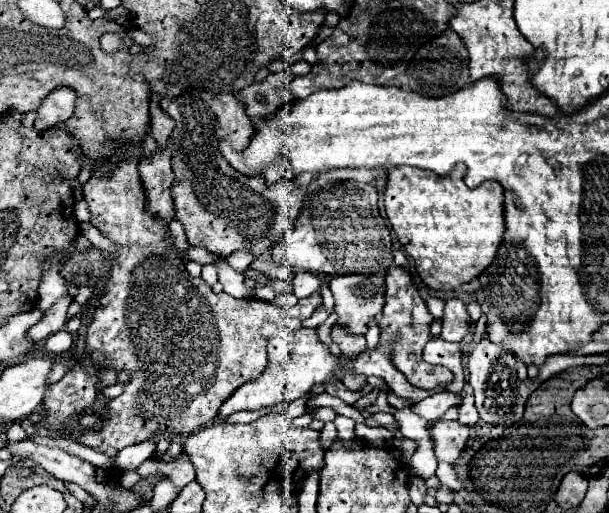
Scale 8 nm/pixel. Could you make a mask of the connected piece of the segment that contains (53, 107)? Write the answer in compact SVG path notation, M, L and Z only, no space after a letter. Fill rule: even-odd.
M70 88L54 90L50 96L44 98L42 106L38 108L38 116L34 122L36 130L50 130L54 126L64 124L76 106L76 92Z

